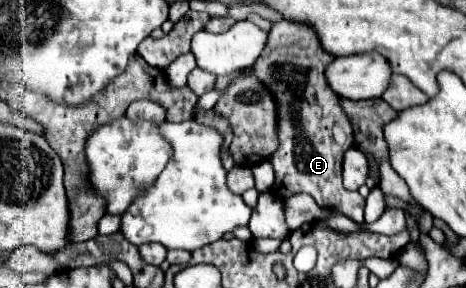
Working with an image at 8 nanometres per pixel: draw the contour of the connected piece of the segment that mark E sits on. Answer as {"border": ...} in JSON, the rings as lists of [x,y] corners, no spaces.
{"border":[[[281,20],[273,24],[269,42],[253,66],[251,74],[273,90],[279,110],[279,150],[271,156],[275,168],[273,192],[283,200],[295,194],[309,194],[319,206],[331,206],[347,218],[363,222],[363,196],[345,190],[341,182],[341,162],[345,150],[353,146],[353,130],[339,106],[339,96],[325,78],[325,68],[331,60],[335,58],[323,52],[319,36],[307,24]]]}

